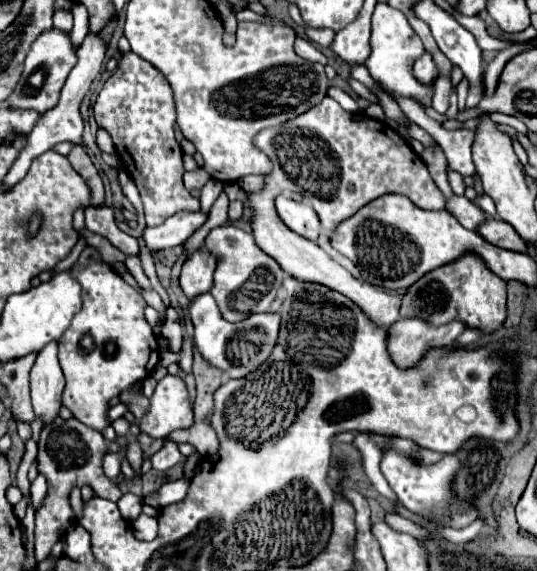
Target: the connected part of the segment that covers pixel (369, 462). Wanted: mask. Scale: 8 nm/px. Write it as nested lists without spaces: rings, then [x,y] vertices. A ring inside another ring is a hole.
[[[360,433],[354,439],[354,445],[360,449],[362,459],[364,459],[364,471],[370,479],[370,483],[376,487],[376,491],[388,499],[396,499],[394,491],[390,489],[390,485],[386,483],[384,475],[380,473],[380,462],[385,446],[388,444],[388,438],[377,435],[364,435]]]

